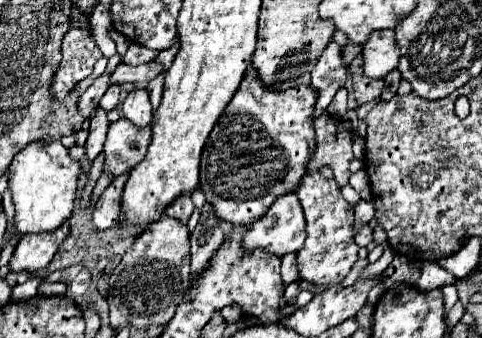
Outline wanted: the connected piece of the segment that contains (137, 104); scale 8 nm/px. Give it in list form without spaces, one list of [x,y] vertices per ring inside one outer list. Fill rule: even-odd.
[[[147,89],[129,91],[129,95],[121,105],[121,111],[123,111],[123,117],[127,117],[137,127],[147,127],[153,119],[153,107],[151,107]]]

